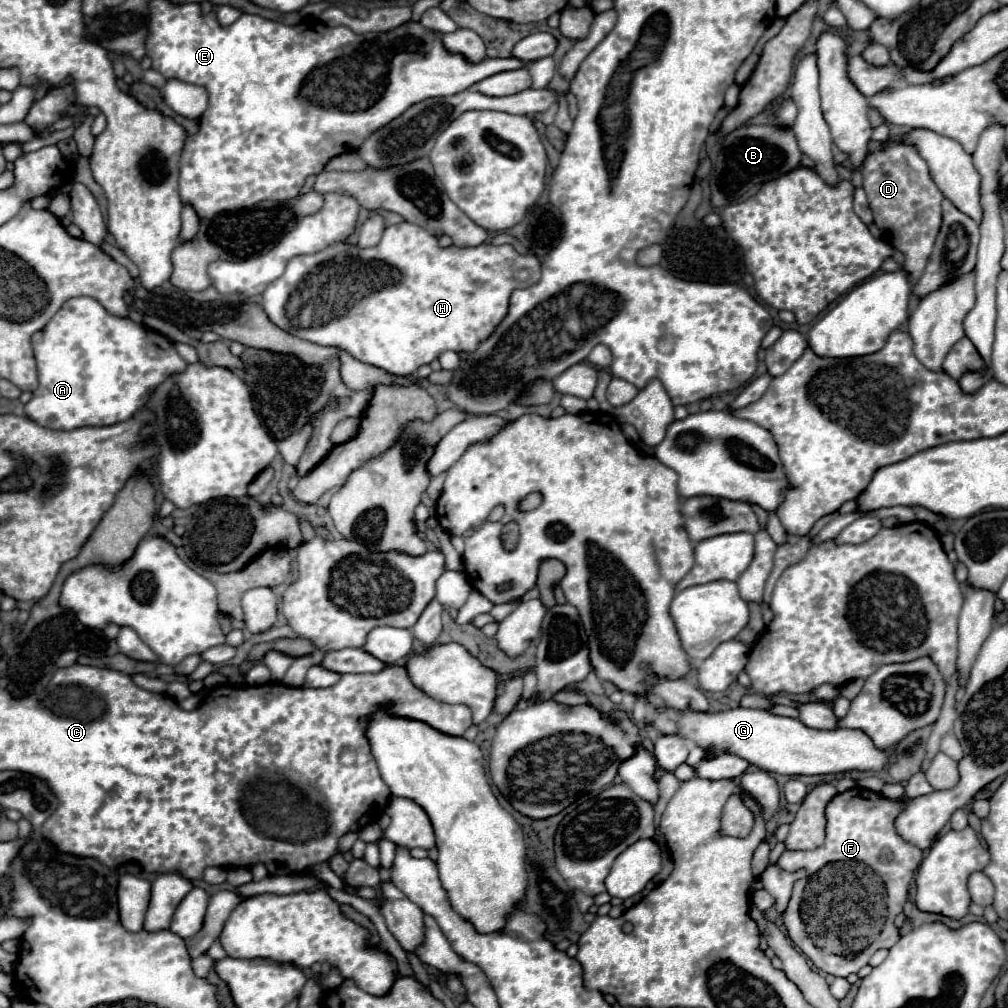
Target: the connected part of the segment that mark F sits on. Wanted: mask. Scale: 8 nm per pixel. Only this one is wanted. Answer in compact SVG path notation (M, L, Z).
M852 787L844 793L838 793L826 809L826 843L814 851L786 849L778 859L778 865L790 873L798 869L808 871L808 877L794 883L794 891L788 901L788 909L782 913L782 919L796 947L800 947L806 957L824 973L836 977L858 973L874 951L890 949L900 939L900 933L894 927L894 917L902 913L902 907L908 899L908 885L924 855L916 845L906 843L894 827L896 817L906 809L908 803L908 795L888 799L862 787Z

